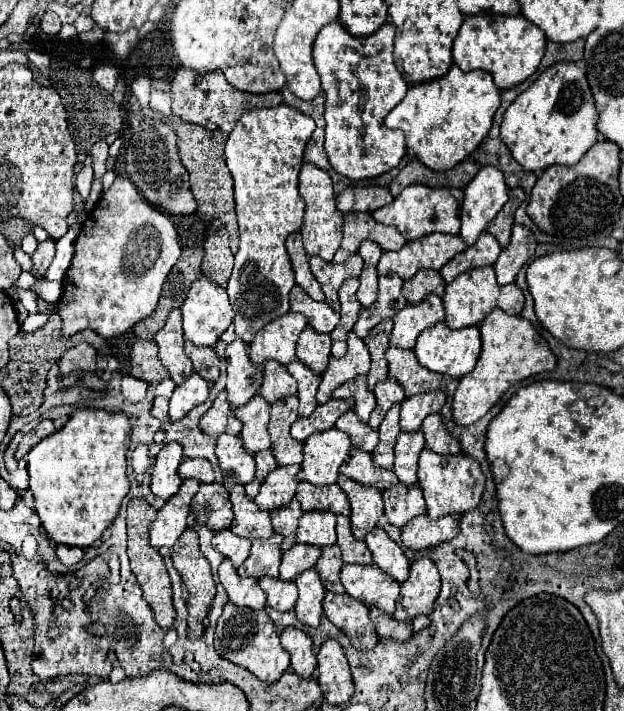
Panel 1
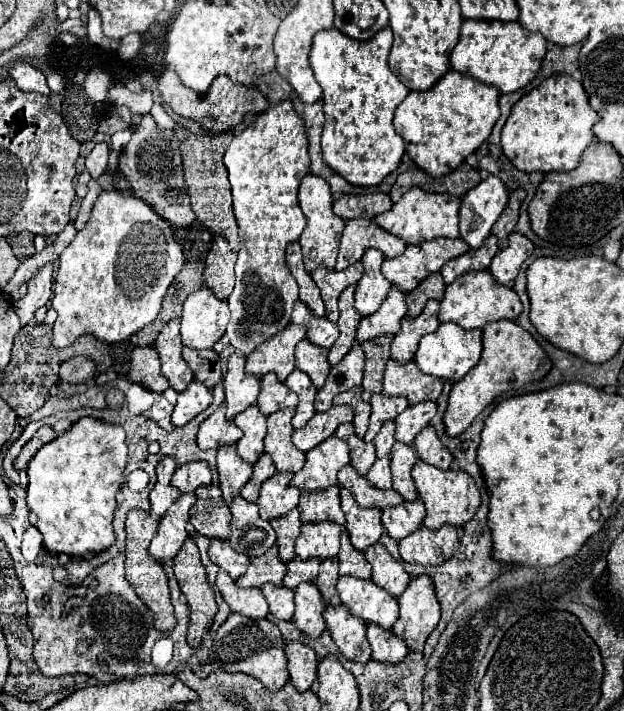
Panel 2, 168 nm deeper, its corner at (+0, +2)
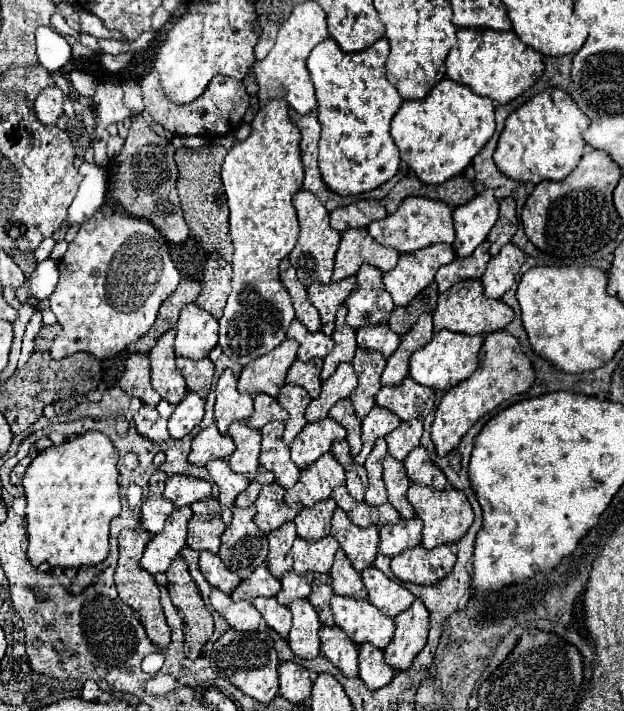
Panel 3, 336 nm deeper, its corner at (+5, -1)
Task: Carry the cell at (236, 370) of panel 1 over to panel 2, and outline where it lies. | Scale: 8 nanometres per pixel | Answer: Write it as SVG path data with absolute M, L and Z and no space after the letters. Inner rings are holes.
M233 353L229 357L223 385L225 385L225 403L229 419L233 419L237 413L253 405L261 389L259 377L245 373L245 357L241 353Z

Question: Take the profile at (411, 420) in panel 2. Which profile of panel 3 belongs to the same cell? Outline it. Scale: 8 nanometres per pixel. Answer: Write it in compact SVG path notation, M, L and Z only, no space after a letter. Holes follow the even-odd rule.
M422 418L402 422L394 432L386 436L388 454L402 462L420 444L420 438L422 438Z

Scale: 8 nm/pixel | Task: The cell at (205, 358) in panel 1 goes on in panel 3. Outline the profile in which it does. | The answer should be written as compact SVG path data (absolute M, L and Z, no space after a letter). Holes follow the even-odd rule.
M176 358L176 366L182 372L188 390L196 392L200 398L206 398L212 386L212 376L214 376L214 364L204 358L204 360L190 360L190 358Z

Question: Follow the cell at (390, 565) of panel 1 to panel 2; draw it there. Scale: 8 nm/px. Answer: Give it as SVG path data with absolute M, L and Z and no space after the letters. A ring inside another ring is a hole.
M381 541L367 547L365 559L373 565L373 577L371 579L377 585L387 589L393 597L399 597L405 591L411 577L403 569L403 565L391 557L391 553L387 551L387 547Z

